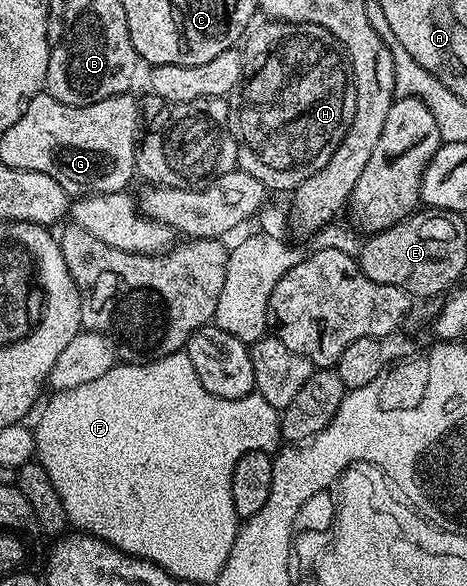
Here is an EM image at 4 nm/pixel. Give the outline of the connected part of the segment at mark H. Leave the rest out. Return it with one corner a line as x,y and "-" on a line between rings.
264,22
261,28
255,28
253,27
247,33
242,44
244,75
238,89
238,95
235,97
235,99
237,98
236,104
234,100
228,110
228,125
232,127
232,137
236,140
236,163
239,171
258,178
258,182
262,182
265,189
288,188
287,190
295,190
302,182
306,182
306,178
310,178
310,174
318,174
318,170
322,170
322,166
326,166
326,162
330,162
330,154
334,154
334,150
338,150
338,142
342,142
342,138
346,138
346,130
350,130
350,122
354,118
354,102
356,101
352,68
348,64
348,56
344,53
344,46
338,43
334,34
330,34
325,28
320,28
316,24
306,24
303,25
302,30
298,30
295,24

